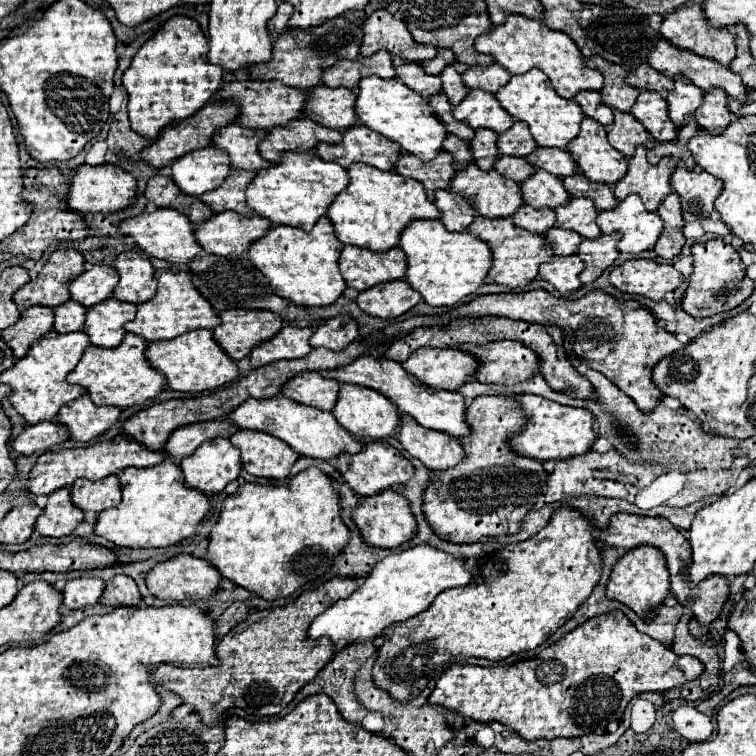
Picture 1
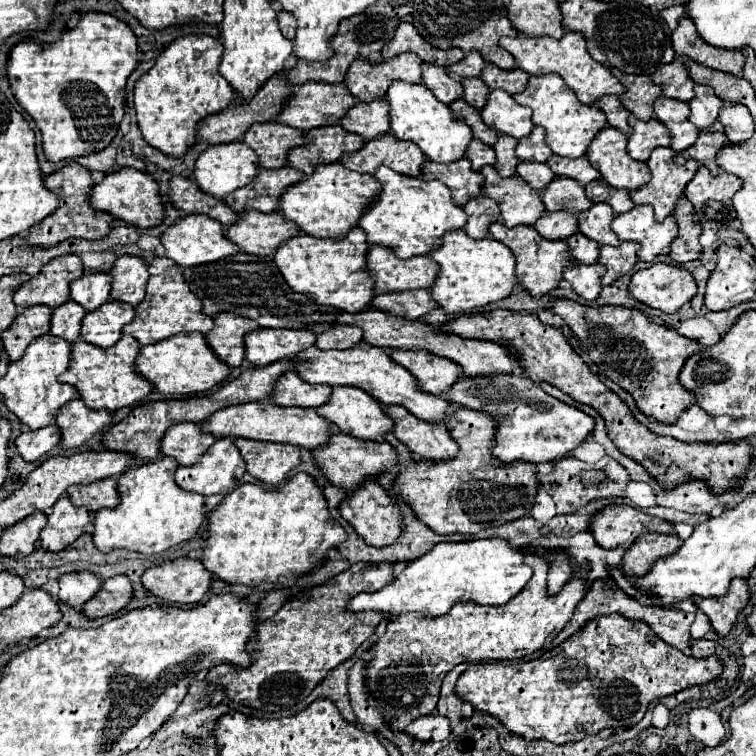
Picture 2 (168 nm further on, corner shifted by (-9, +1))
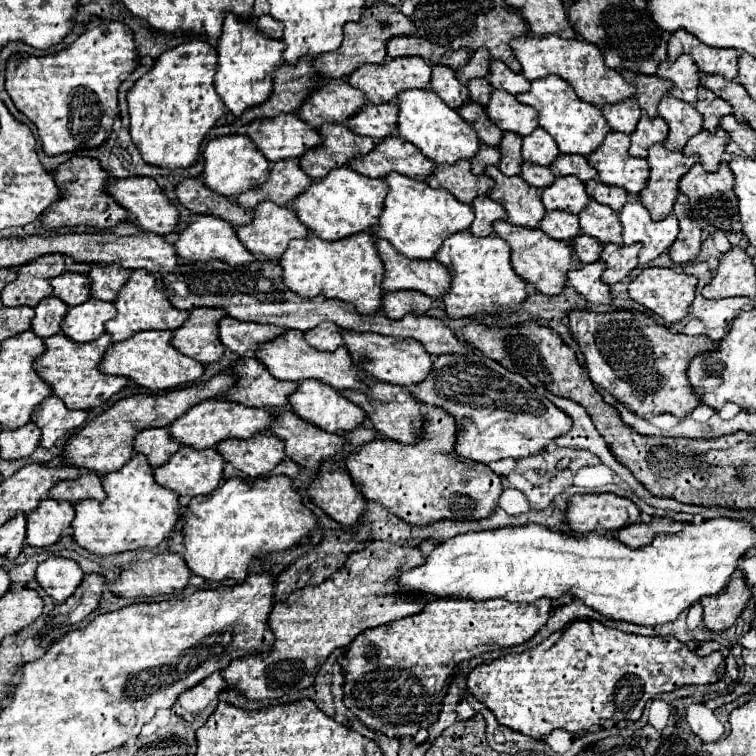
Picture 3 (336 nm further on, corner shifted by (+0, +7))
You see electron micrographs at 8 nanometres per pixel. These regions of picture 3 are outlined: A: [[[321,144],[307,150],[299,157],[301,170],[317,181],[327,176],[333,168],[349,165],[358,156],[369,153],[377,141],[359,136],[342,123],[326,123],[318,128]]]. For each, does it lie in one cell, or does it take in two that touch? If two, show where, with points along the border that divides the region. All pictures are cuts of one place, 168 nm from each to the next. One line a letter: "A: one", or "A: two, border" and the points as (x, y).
A: one

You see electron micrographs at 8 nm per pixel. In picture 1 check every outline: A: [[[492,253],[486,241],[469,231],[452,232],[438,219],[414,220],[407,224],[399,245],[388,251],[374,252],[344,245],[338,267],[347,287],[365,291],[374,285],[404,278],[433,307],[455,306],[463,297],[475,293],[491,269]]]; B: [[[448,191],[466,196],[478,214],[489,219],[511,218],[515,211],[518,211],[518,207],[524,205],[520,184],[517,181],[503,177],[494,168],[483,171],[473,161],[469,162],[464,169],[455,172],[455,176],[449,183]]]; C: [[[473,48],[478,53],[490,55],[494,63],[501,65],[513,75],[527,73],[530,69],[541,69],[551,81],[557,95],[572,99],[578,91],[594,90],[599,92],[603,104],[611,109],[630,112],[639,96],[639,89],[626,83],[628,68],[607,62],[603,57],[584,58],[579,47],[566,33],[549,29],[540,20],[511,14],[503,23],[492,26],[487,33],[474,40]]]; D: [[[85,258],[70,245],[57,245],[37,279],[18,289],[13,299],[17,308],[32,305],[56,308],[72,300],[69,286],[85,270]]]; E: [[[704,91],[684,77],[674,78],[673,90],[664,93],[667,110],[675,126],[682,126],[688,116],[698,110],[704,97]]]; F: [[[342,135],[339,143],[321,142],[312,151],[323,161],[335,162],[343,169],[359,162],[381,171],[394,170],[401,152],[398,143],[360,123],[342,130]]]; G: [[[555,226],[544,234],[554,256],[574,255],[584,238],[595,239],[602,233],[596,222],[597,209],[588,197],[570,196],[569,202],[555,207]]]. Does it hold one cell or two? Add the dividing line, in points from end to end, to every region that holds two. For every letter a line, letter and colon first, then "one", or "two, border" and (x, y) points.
A: two, border (398, 245), (404, 253), (406, 261), (404, 277)
B: one
C: two, border (586, 58), (585, 64), (595, 69), (602, 76), (602, 85), (598, 91)
D: one
E: one
F: one
G: two, border (555, 226), (574, 230), (583, 238)

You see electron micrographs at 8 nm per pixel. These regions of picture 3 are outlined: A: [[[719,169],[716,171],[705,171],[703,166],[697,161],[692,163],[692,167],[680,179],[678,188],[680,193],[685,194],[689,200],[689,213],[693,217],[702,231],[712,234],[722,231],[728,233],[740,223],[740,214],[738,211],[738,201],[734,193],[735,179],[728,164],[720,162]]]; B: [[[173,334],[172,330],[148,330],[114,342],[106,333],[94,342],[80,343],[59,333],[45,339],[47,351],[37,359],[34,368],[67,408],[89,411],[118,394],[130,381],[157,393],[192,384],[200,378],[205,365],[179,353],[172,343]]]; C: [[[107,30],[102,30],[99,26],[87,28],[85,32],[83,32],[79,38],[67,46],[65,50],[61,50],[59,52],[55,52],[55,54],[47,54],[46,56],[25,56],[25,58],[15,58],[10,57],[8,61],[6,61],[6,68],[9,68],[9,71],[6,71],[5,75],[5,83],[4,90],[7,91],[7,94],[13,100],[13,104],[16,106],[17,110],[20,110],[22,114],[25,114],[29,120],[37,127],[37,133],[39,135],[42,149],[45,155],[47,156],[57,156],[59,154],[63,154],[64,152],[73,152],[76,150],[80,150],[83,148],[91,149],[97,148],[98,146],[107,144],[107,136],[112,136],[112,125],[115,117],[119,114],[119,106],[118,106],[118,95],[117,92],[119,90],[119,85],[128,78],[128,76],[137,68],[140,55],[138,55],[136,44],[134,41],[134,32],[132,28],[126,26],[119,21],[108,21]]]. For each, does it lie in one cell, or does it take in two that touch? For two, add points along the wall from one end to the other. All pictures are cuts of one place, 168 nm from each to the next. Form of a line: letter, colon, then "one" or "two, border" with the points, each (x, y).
A: one
B: two, border (114, 342), (104, 353), (99, 368), (105, 373), (122, 375), (130, 380)
C: one

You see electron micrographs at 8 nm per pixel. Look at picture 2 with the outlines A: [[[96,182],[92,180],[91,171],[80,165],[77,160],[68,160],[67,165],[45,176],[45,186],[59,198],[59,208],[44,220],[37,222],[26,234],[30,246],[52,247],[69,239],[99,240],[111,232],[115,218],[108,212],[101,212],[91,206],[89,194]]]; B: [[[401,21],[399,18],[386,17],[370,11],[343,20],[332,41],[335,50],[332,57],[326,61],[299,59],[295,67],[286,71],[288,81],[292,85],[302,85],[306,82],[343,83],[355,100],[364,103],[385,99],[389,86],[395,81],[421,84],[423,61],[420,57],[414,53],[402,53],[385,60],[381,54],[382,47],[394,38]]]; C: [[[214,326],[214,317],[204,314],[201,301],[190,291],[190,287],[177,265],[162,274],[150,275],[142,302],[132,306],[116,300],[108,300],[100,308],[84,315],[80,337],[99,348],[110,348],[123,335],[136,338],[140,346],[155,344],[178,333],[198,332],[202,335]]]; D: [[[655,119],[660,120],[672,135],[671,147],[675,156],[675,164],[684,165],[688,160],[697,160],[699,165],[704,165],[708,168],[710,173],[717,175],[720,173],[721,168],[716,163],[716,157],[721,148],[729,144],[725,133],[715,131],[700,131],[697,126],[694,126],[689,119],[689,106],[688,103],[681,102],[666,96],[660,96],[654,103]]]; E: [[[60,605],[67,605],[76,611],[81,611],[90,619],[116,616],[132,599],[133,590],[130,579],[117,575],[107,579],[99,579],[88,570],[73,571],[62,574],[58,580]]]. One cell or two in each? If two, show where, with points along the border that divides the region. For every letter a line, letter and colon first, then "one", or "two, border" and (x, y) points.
A: one
B: two, border (385, 61), (372, 63), (369, 60), (357, 58), (348, 67), (343, 82)
C: two, border (134, 307), (132, 319), (121, 330), (123, 334)
D: two, border (700, 131), (691, 145), (677, 153)
E: two, border (102, 580), (99, 588), (81, 610)

